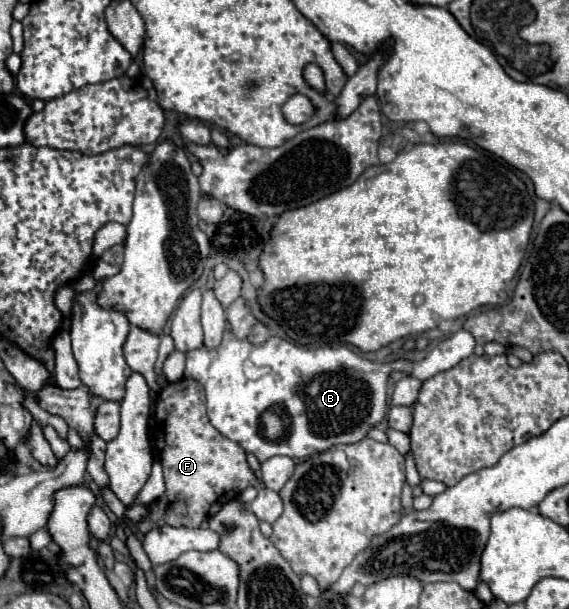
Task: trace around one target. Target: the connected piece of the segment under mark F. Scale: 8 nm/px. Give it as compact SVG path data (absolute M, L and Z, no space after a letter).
M184 378L162 388L156 404L156 450L164 468L166 494L150 504L148 516L138 522L140 532L160 526L198 528L212 514L244 488L256 484L256 476L246 462L246 452L232 440L224 438L206 416L206 400L196 380Z

